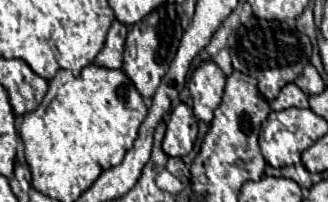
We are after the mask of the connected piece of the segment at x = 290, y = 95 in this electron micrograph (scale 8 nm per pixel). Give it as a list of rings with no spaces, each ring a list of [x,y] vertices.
[[[294,82],[284,86],[284,90],[280,90],[276,100],[272,102],[272,110],[286,110],[286,108],[292,108],[292,106],[308,108],[308,96]]]

